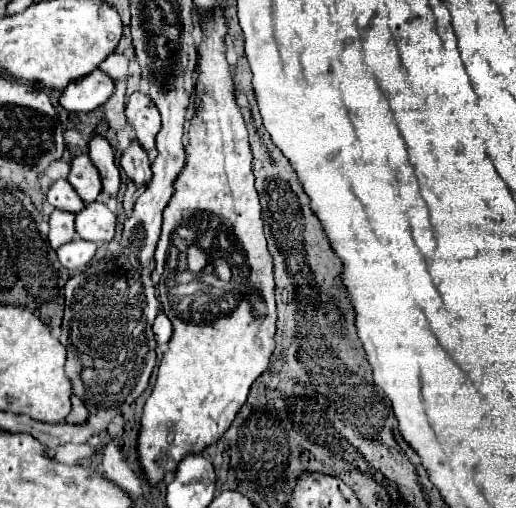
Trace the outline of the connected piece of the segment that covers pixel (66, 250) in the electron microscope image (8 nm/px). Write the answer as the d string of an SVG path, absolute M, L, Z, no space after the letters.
M74 239L72 243L66 243L58 249L58 259L66 269L76 271L84 269L92 261L94 253L96 253L96 243Z

